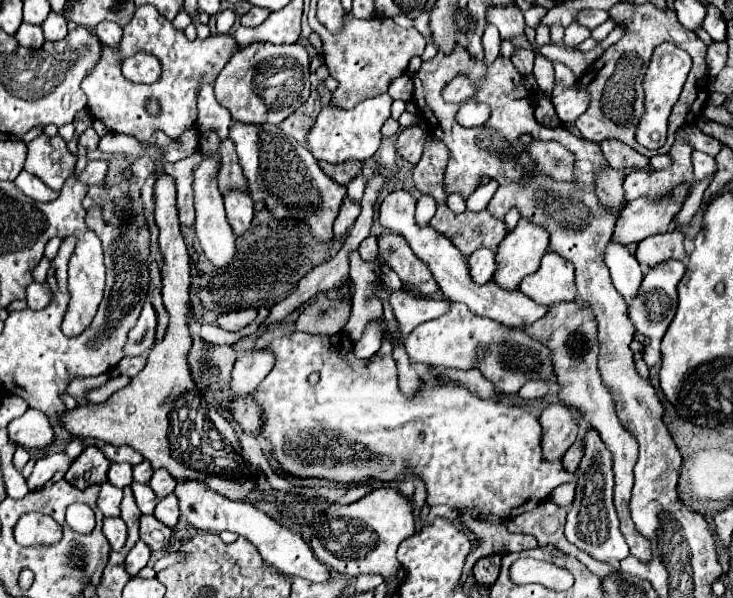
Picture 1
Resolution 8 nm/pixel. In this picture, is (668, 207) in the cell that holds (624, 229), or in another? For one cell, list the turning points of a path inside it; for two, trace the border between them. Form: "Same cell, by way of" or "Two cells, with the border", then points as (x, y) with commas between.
Same cell, by way of (650, 221)

